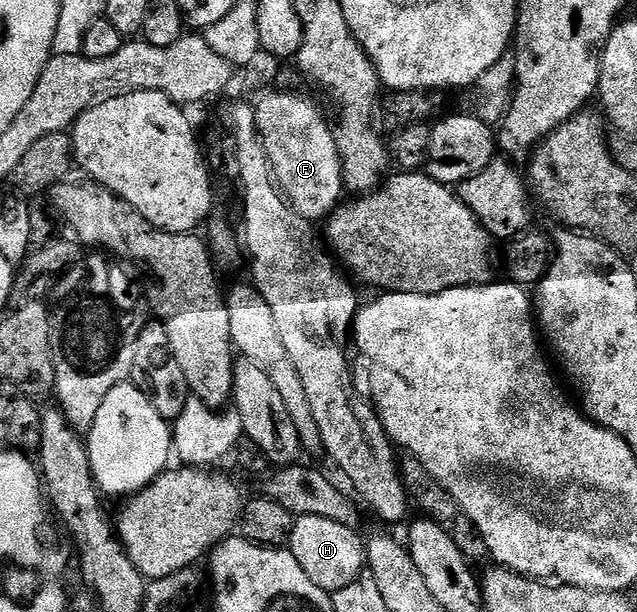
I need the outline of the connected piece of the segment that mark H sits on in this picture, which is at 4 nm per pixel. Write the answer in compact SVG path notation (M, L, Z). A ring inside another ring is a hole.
M318 515L296 517L292 523L290 548L294 559L302 563L302 571L306 571L306 575L310 575L318 587L335 591L346 587L346 583L354 583L354 579L365 572L366 541L358 534L356 529L334 523L334 519L322 519Z

